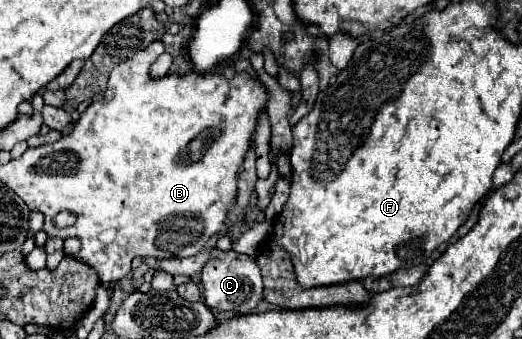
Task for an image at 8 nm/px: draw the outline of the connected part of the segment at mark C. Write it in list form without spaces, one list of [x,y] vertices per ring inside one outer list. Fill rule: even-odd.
[[[213,249],[211,259],[201,271],[201,287],[205,305],[219,311],[235,311],[235,313],[251,313],[257,303],[263,299],[263,281],[255,259],[249,255],[239,255],[235,251],[221,251]]]

